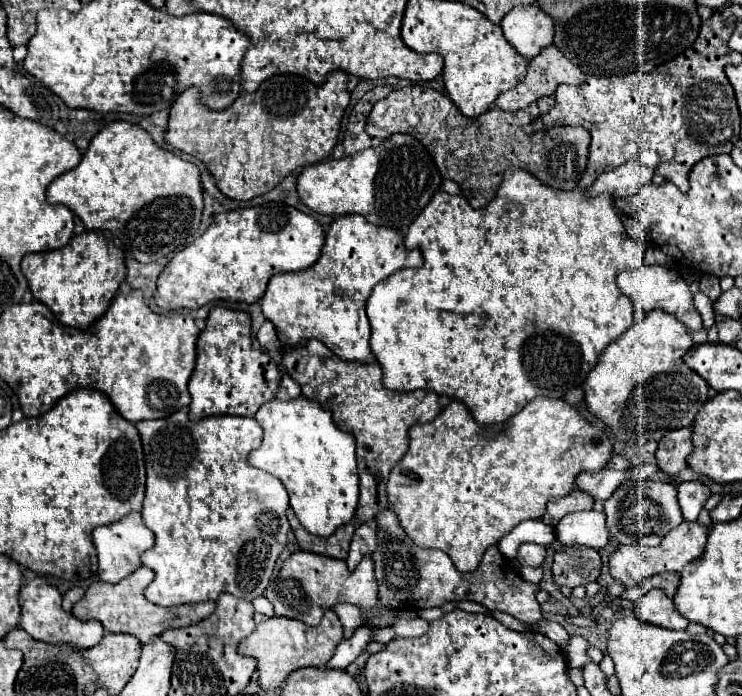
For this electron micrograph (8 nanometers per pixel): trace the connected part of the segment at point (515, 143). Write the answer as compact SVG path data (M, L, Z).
M412 84L412 86L390 92L386 98L382 98L374 104L374 108L368 116L368 122L366 122L366 132L370 136L382 138L382 140L390 138L396 132L410 134L410 136L418 138L426 146L426 150L432 154L442 176L448 180L454 180L462 188L462 194L466 196L470 206L484 208L488 204L488 200L494 198L494 184L498 186L502 182L502 172L508 166L524 168L530 174L534 174L540 182L544 182L546 186L552 186L552 188L560 188L560 190L574 190L576 188L576 184L586 168L590 132L582 126L554 126L550 130L534 132L534 134L526 134L522 130L524 124L536 120L540 114L550 112L550 108L554 108L554 104L556 104L554 96L546 96L546 98L540 98L518 112L506 112L500 108L492 108L478 118L466 118L466 116L462 116L462 112L458 112L454 102L446 94L442 94L434 88L424 88L420 84Z

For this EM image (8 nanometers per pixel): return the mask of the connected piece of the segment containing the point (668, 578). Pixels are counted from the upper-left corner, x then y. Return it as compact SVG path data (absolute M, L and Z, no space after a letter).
M666 572L666 574L654 574L652 578L646 578L642 584L638 584L634 590L630 590L634 596L644 596L652 588L660 588L666 592L668 598L674 598L676 588L680 584L680 574Z

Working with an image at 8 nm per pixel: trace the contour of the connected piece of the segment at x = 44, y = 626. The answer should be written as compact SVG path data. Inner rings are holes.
M36 576L30 584L22 586L20 598L22 598L22 602L20 602L20 606L22 606L20 626L30 636L34 636L36 640L50 642L50 644L54 642L54 644L74 644L78 648L92 648L104 636L104 628L96 620L80 622L80 620L74 618L74 614L64 612L62 610L62 596L60 596L60 592L52 584L48 584L48 580L44 576Z

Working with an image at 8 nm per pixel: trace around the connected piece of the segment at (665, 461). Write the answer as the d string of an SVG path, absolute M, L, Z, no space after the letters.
M680 428L668 432L656 450L656 462L668 476L678 476L686 468L686 456L692 452L692 428Z

